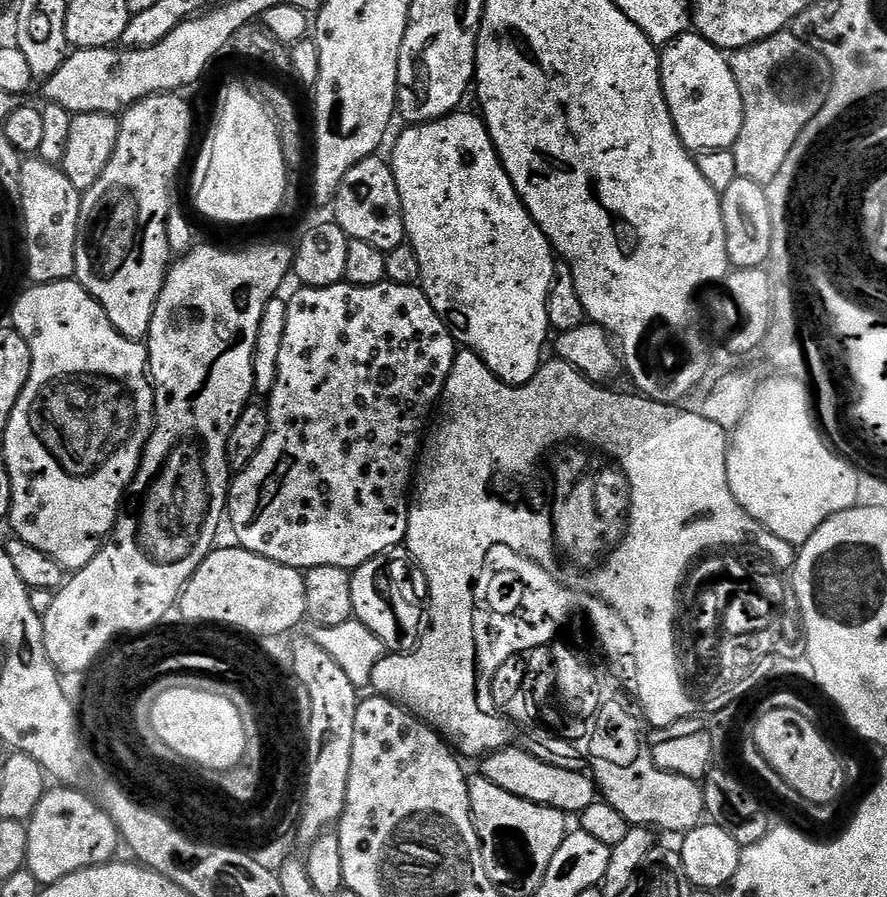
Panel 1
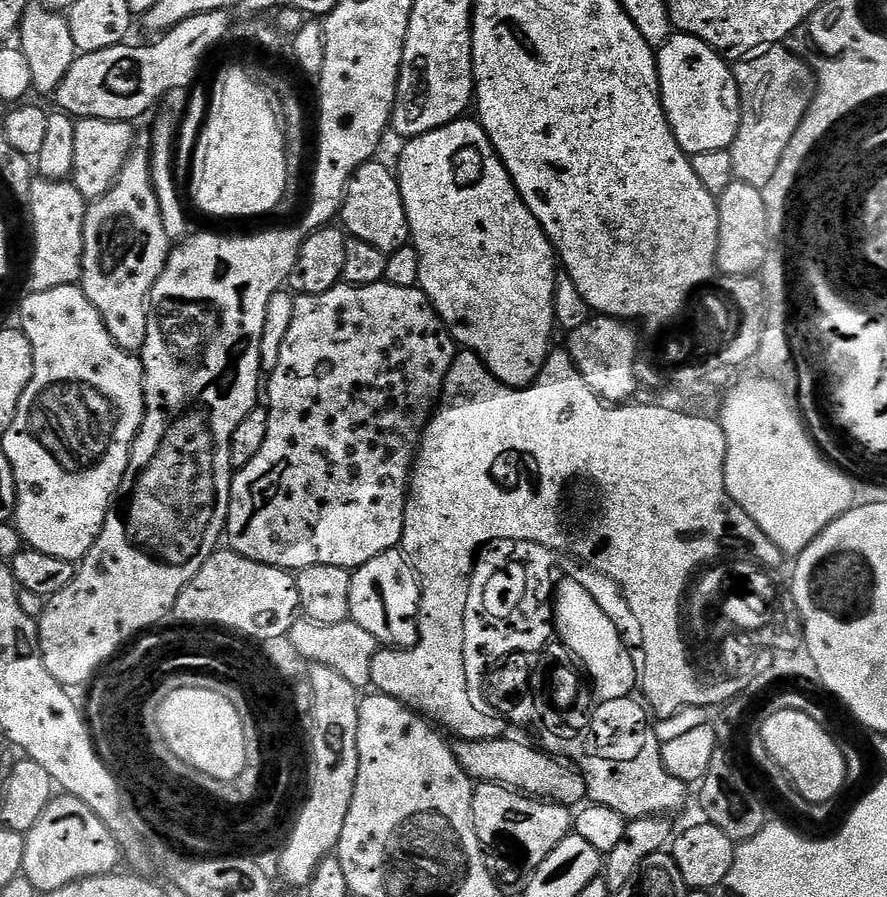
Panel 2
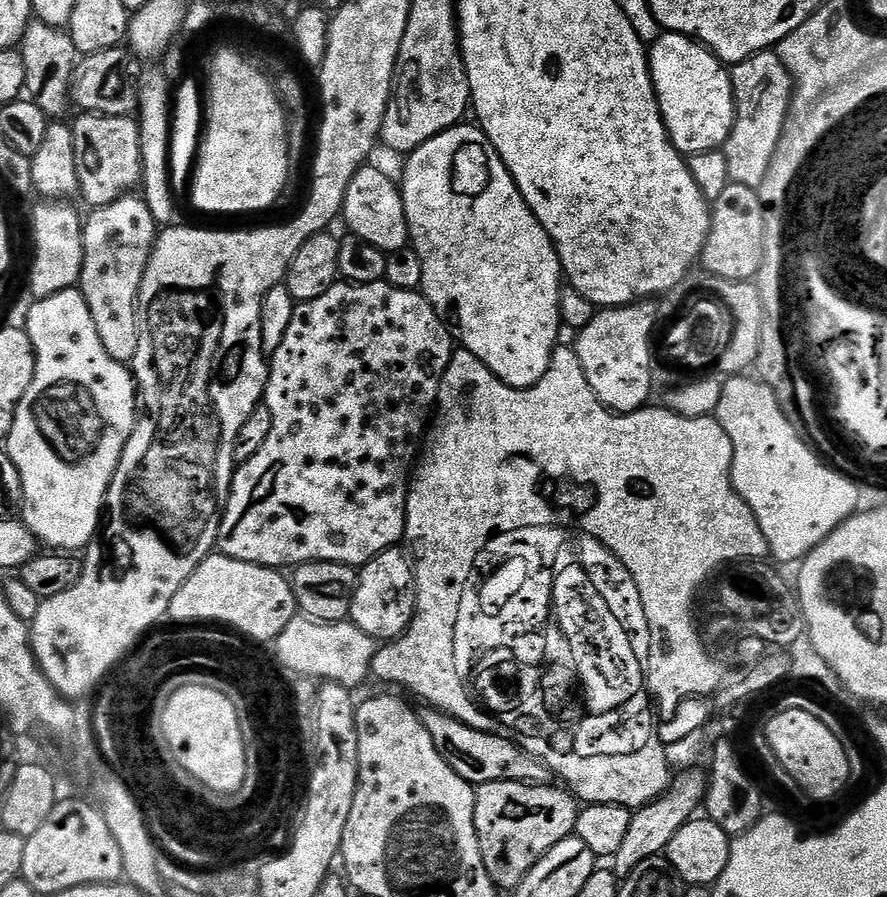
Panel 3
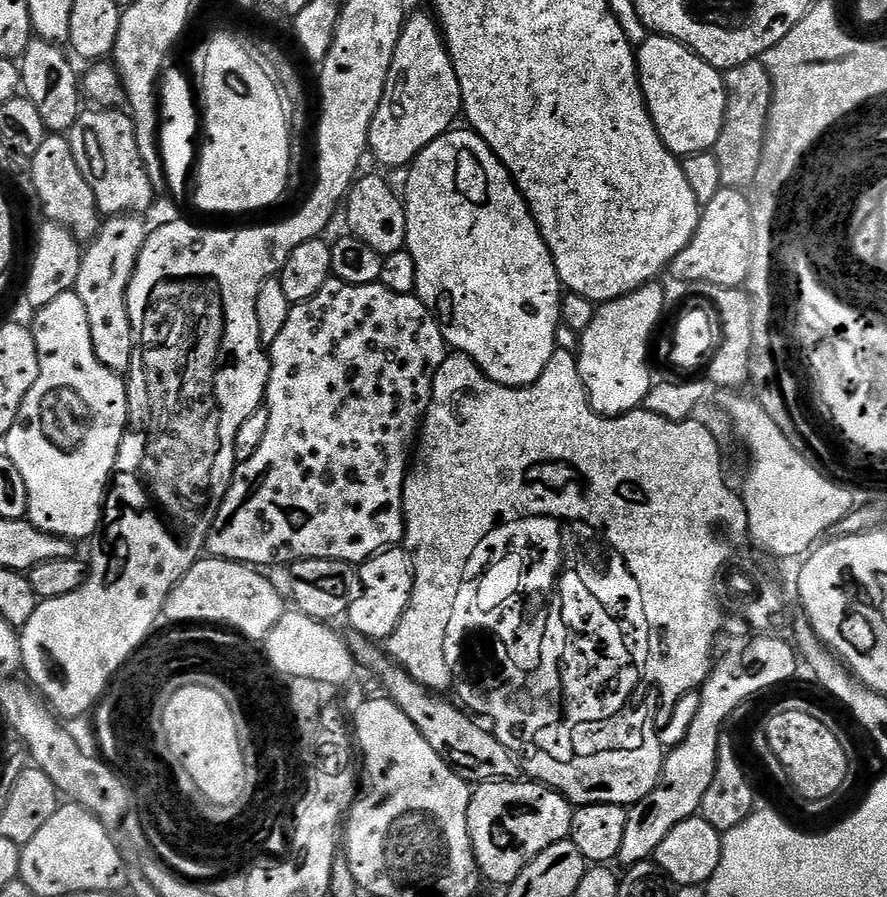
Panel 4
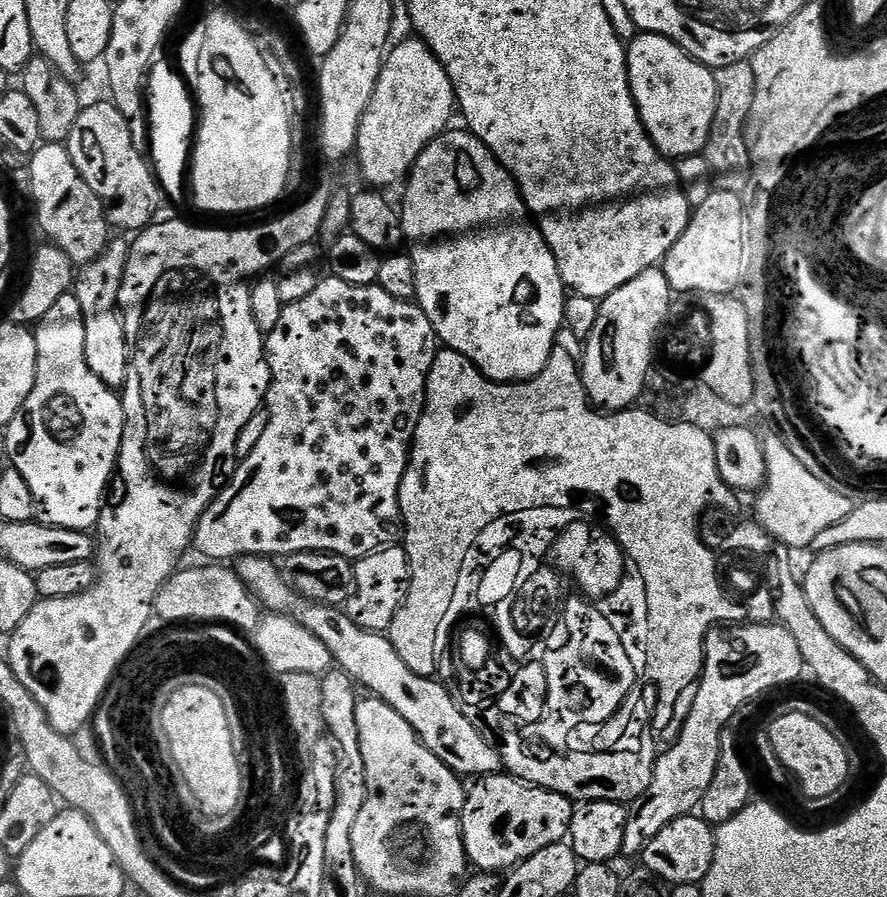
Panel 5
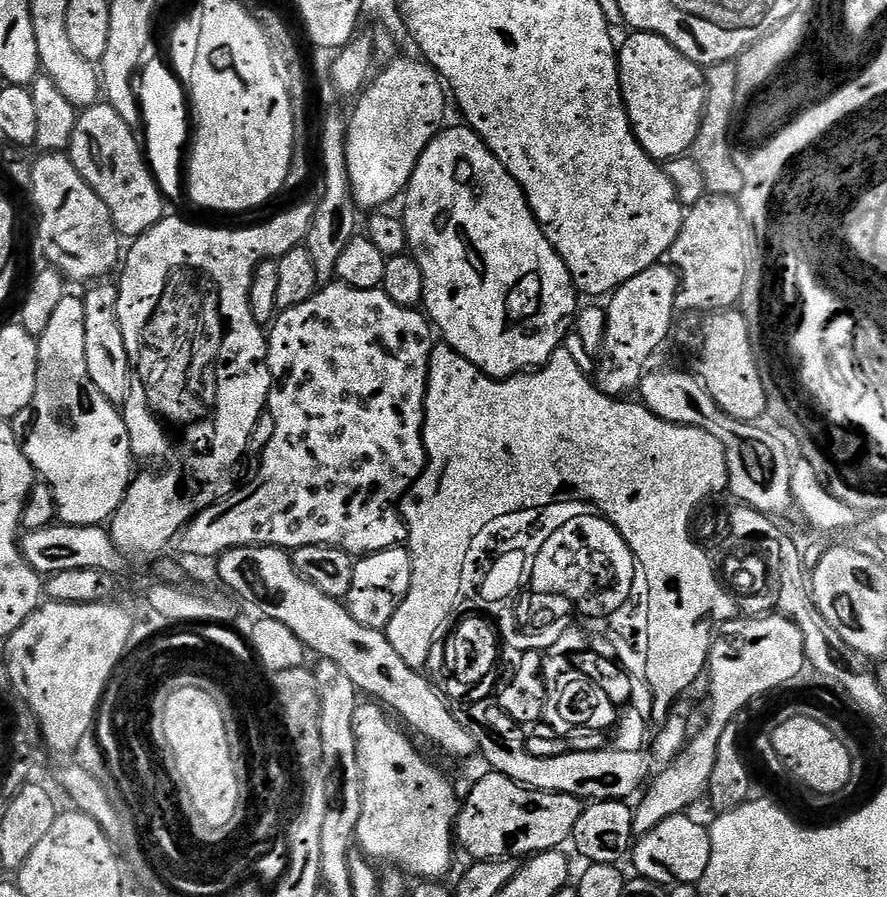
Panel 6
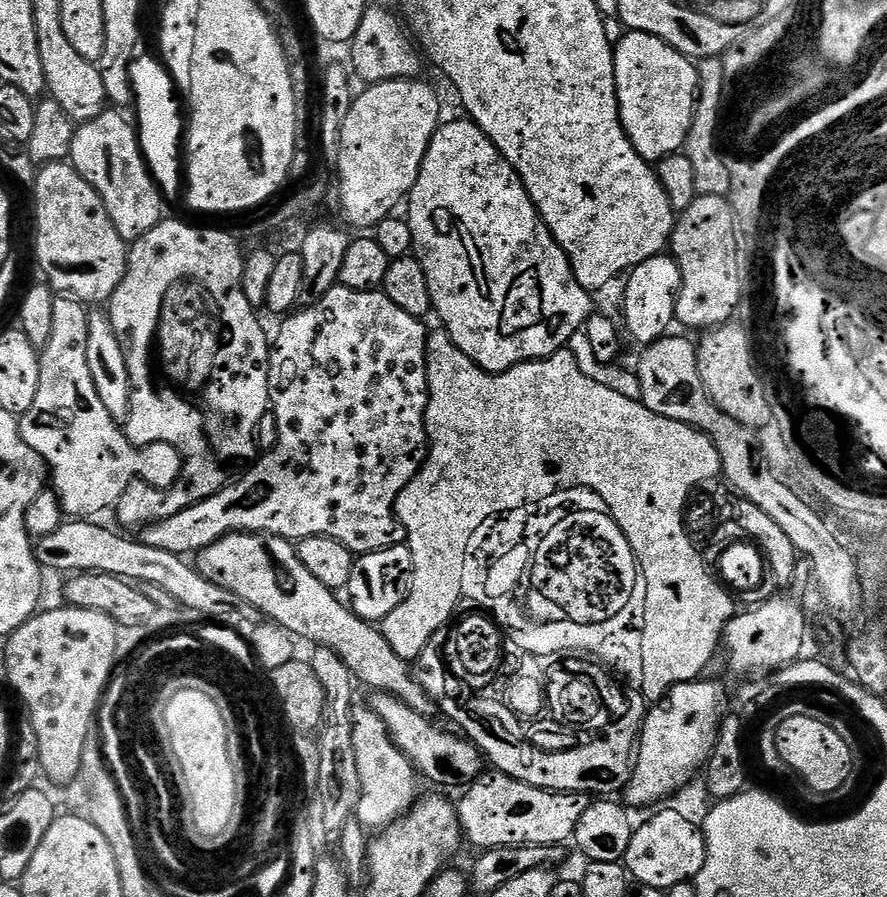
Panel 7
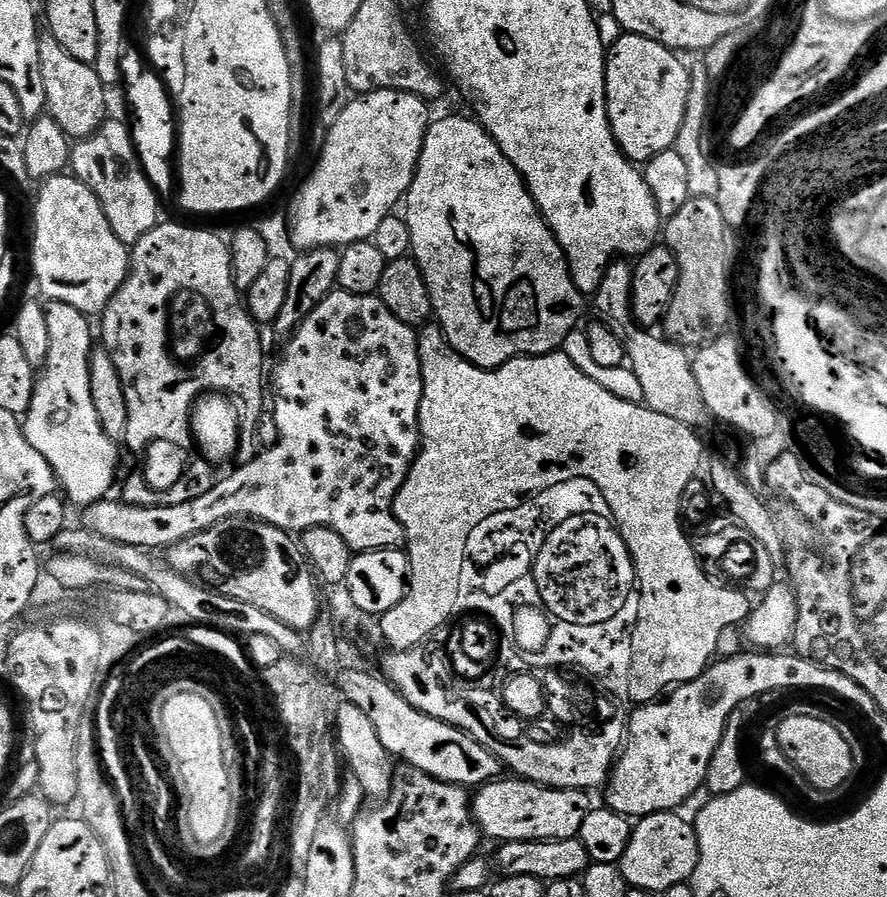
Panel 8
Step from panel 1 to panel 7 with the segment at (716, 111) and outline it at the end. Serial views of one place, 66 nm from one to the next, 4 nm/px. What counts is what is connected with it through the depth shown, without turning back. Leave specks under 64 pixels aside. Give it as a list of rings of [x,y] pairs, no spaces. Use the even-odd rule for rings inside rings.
[[[631,30],[625,31],[615,44],[612,57],[620,122],[634,150],[649,162],[659,162],[681,151],[696,113],[696,97],[700,95],[697,65],[662,38]]]

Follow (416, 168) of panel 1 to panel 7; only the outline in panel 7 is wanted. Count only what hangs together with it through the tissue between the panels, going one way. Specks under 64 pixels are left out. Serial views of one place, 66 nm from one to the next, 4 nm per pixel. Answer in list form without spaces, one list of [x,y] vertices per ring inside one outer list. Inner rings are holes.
[[[461,118],[461,120],[452,120],[449,124],[447,121],[436,129],[424,155],[418,178],[406,197],[407,208],[406,219],[412,235],[412,252],[426,274],[435,315],[440,315],[440,320],[444,323],[441,324],[443,331],[447,332],[451,340],[456,343],[458,350],[462,350],[462,354],[466,354],[482,370],[494,373],[505,372],[516,364],[524,364],[527,360],[544,360],[550,354],[561,351],[573,334],[581,331],[588,323],[588,317],[593,315],[593,293],[582,287],[574,278],[568,255],[560,249],[558,242],[552,236],[552,231],[544,224],[544,219],[540,217],[539,210],[534,206],[522,178],[516,173],[514,166],[506,162],[506,158],[490,142],[490,138],[486,138],[484,131],[471,120]]]

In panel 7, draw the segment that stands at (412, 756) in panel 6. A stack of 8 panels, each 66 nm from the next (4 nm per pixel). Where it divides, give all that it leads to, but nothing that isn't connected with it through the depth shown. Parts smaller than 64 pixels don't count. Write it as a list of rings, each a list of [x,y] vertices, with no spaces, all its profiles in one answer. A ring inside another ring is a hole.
[[[353,707],[352,730],[354,758],[358,762],[358,778],[362,778],[362,794],[356,806],[355,817],[365,830],[389,828],[393,822],[405,816],[416,803],[418,793],[421,791],[418,773],[413,764],[398,750],[386,726],[378,718],[378,714],[372,712],[371,707]]]

